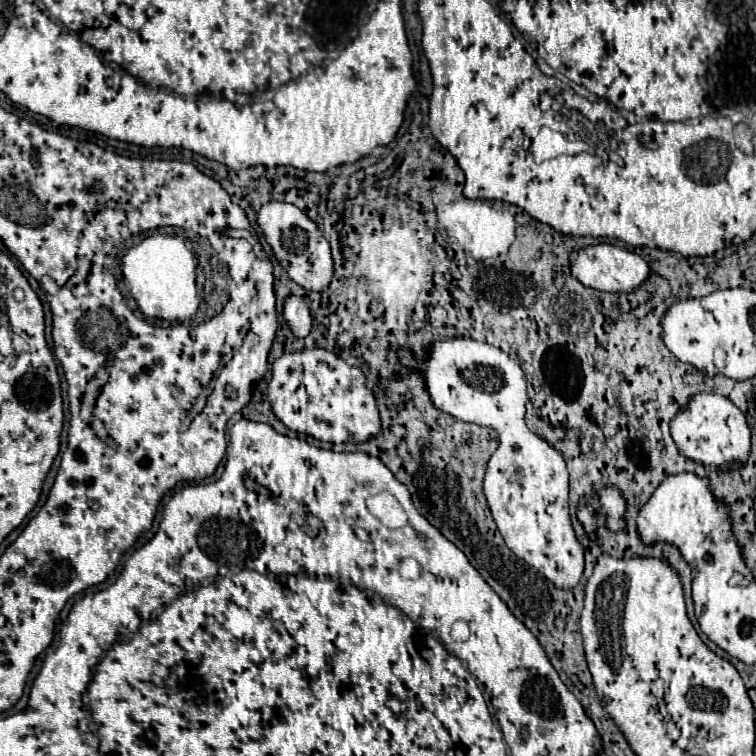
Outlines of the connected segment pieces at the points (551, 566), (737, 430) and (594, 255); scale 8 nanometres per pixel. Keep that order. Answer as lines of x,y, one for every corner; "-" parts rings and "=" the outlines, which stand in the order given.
467,337
431,343
427,359
415,357
409,349
395,351
395,355
403,369
423,377
437,409
459,421
497,431
501,445
487,463
483,489
505,545
557,587
575,587
585,561
569,519
569,475
563,455
525,425
527,381
519,363
501,349
=
691,397
691,401
671,419
669,431
683,457
699,461
701,465
719,467
721,471
729,471
733,465
745,465
751,453
751,429
747,419
727,397
=
605,243
605,245
593,245
593,247
579,249
577,257
571,263
571,273
575,273
575,279
591,289
611,291
611,293
629,293
647,279
649,265
639,255

